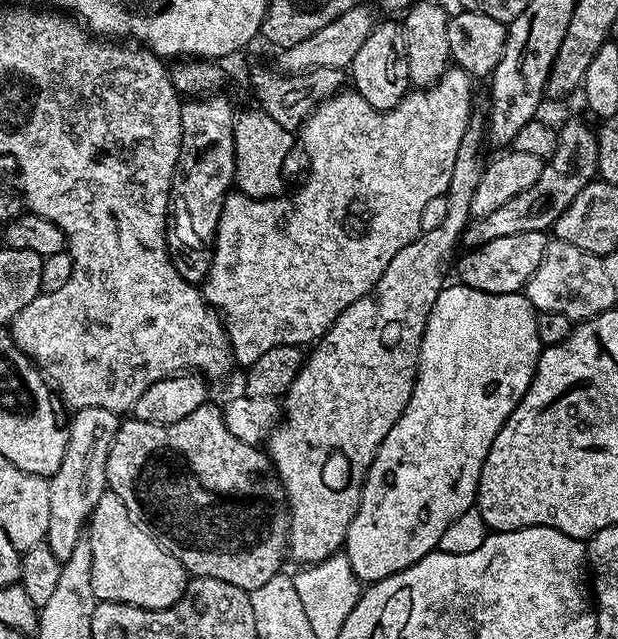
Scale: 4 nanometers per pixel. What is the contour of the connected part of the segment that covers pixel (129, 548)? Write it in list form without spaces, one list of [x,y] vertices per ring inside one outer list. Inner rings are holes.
[[[113,491],[101,494],[97,506],[91,512],[89,521],[89,536],[91,532],[91,580],[89,587],[93,590],[99,602],[110,602],[112,604],[132,604],[138,608],[168,608],[181,599],[183,593],[189,587],[189,575],[184,561],[177,559],[175,555],[168,552],[155,533],[142,523],[136,522],[129,515],[125,502],[117,498]]]

